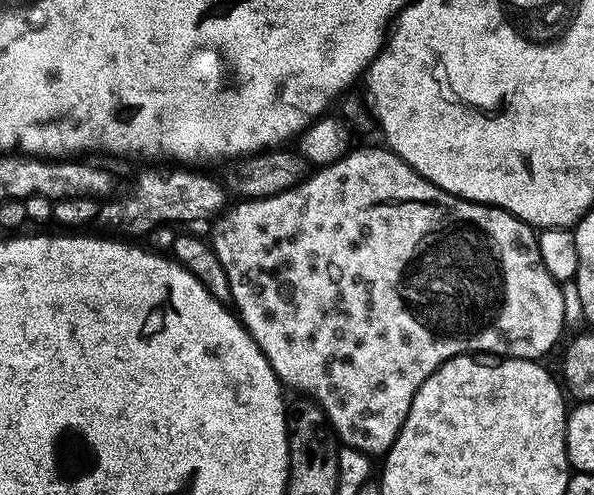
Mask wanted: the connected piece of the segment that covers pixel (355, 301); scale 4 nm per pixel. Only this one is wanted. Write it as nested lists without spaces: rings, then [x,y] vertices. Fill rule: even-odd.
[[[380,147],[381,149],[357,149],[354,148],[343,159],[339,159],[330,165],[322,165],[316,171],[310,172],[304,181],[300,181],[295,187],[291,187],[287,191],[283,191],[279,195],[271,195],[270,197],[258,197],[256,199],[241,199],[236,203],[230,204],[212,222],[213,237],[211,236],[211,244],[215,255],[219,255],[219,263],[223,263],[223,271],[227,271],[227,283],[231,283],[231,295],[233,296],[232,304],[235,306],[235,312],[241,319],[242,325],[246,331],[255,339],[255,343],[263,351],[263,355],[267,355],[267,363],[271,363],[271,367],[275,371],[277,378],[281,380],[282,386],[298,389],[298,394],[304,395],[306,398],[312,399],[323,407],[323,411],[327,415],[329,424],[333,427],[333,432],[342,446],[350,449],[358,449],[370,455],[384,455],[389,452],[390,447],[395,443],[395,439],[399,435],[399,431],[403,427],[403,423],[407,419],[407,415],[411,411],[411,403],[415,399],[415,395],[419,391],[419,387],[423,387],[423,383],[435,370],[443,363],[447,363],[453,357],[464,357],[466,355],[492,355],[497,359],[514,357],[515,359],[523,359],[524,361],[535,361],[545,359],[545,356],[552,351],[557,345],[557,340],[561,337],[561,332],[567,329],[567,322],[564,317],[564,301],[561,294],[561,286],[555,278],[547,271],[547,267],[543,267],[543,255],[539,255],[539,243],[537,242],[537,233],[533,226],[528,225],[526,221],[520,221],[515,215],[511,215],[507,211],[497,209],[493,205],[480,205],[474,201],[468,201],[462,197],[451,195],[447,191],[443,191],[439,187],[435,187],[435,183],[431,183],[427,179],[423,179],[423,175],[419,175],[411,166],[403,159],[399,159],[399,155],[395,155],[393,150],[388,147]]]

